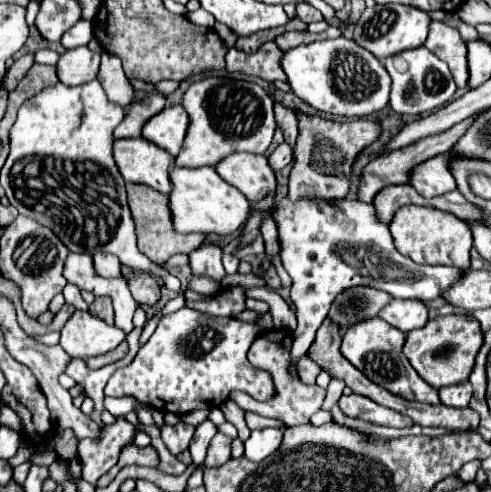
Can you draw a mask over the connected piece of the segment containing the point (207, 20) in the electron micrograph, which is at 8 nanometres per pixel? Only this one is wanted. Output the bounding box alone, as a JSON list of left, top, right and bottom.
[187,9,215,27]

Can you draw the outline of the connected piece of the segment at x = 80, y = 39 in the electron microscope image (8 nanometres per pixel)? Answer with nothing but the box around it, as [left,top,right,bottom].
[61,21,93,49]

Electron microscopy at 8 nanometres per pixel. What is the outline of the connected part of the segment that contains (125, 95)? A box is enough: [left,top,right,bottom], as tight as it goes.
[97,53,133,109]

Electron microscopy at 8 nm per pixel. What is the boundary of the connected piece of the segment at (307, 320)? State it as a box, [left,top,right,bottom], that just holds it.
[271,197,461,373]

